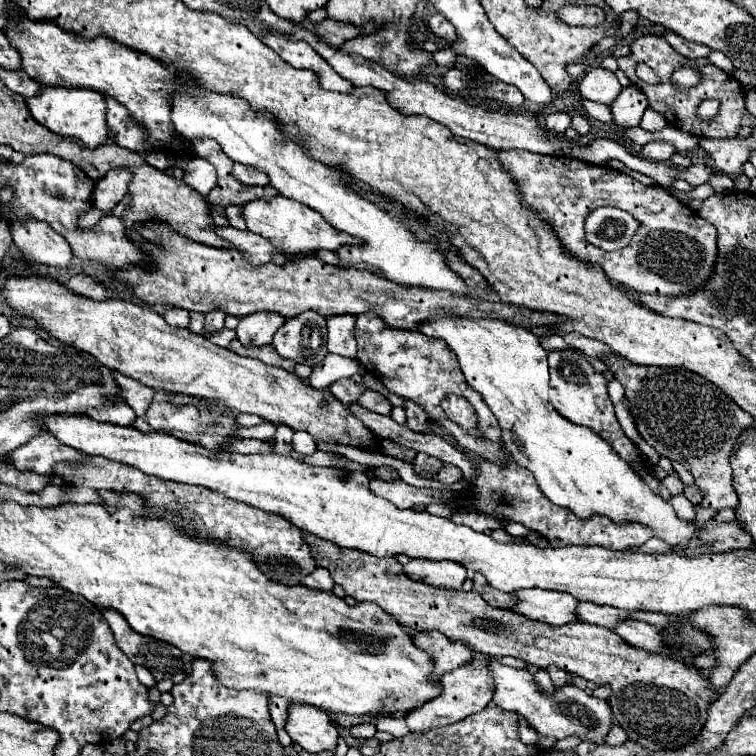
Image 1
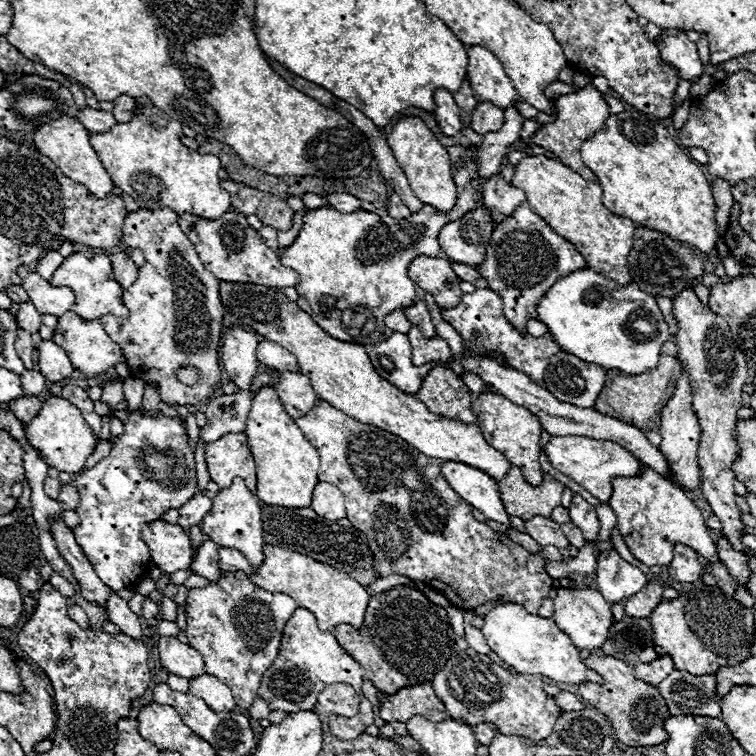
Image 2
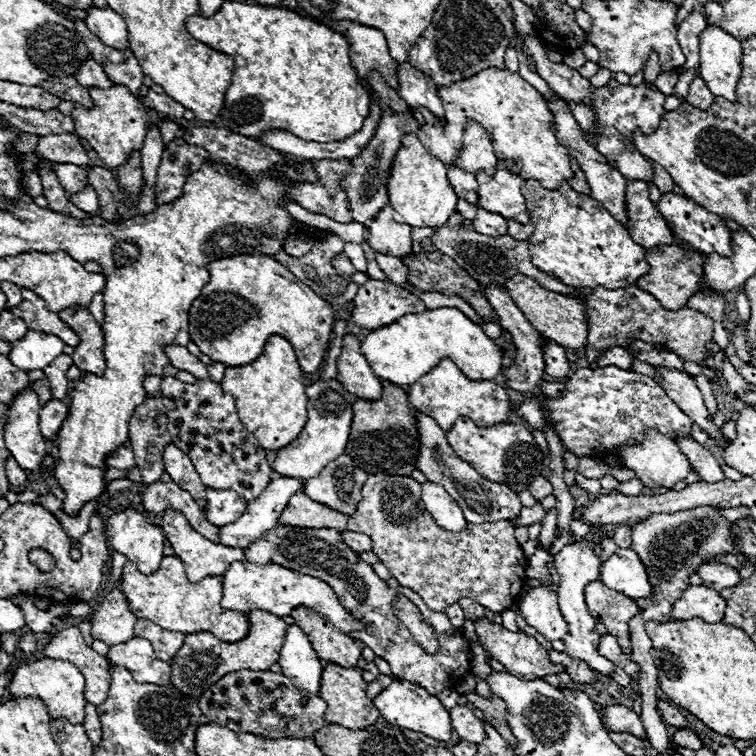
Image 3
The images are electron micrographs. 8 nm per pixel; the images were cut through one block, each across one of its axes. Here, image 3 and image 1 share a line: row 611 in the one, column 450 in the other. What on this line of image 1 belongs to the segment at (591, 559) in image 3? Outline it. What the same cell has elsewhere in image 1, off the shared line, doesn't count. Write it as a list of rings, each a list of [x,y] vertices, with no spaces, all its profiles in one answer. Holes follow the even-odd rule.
[[[414,558],[404,566],[404,572],[412,580],[420,580],[438,588],[452,588],[452,590],[458,590],[466,580],[466,568],[452,560],[432,562],[424,558]]]

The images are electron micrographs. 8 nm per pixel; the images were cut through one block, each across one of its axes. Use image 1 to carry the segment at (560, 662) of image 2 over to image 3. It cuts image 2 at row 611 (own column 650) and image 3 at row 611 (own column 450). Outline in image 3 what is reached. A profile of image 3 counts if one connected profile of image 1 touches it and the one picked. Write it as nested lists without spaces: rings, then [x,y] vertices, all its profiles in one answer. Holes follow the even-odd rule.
[[[232,562],[222,578],[222,606],[228,610],[236,610],[236,612],[268,610],[276,616],[290,616],[292,608],[308,606],[324,614],[328,620],[332,620],[332,624],[340,628],[342,632],[354,632],[354,630],[364,628],[364,622],[356,620],[342,606],[336,592],[326,582],[314,576],[306,576],[306,574],[288,570],[284,566],[276,566],[276,564],[256,566],[250,562]]]

